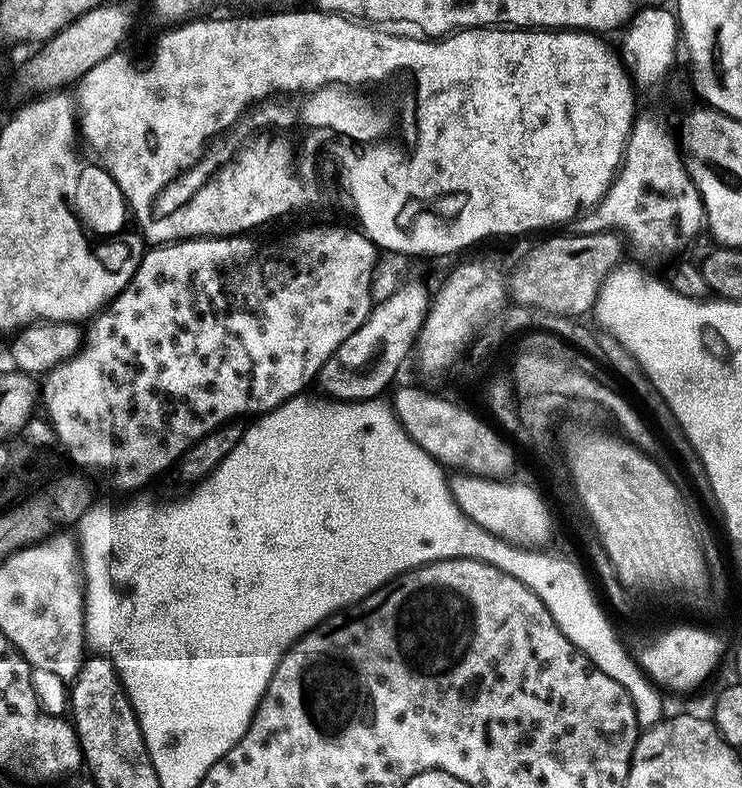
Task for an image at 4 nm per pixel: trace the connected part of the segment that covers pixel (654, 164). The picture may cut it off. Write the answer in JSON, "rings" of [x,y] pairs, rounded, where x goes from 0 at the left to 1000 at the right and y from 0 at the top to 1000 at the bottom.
{"rings":[[[922,198],[914,203],[852,203],[852,208],[841,213],[841,223],[833,220],[830,228],[819,236],[825,240],[825,249],[815,244],[807,250],[814,258],[814,264],[809,264],[809,269],[803,269],[798,279],[787,279],[787,284],[782,284],[782,292],[775,298],[794,299],[829,292],[844,306],[845,313],[848,310],[865,329],[906,330],[937,307],[943,293],[950,293],[949,258]]]}

